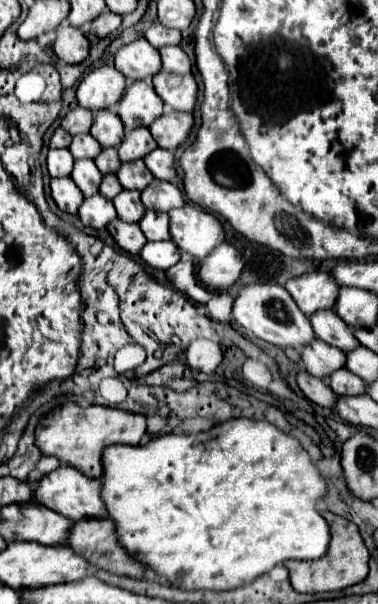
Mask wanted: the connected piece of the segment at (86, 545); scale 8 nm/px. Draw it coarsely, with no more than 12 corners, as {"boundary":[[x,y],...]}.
{"boundary":[[81,519],[63,545],[97,569],[139,579],[111,519]]}

